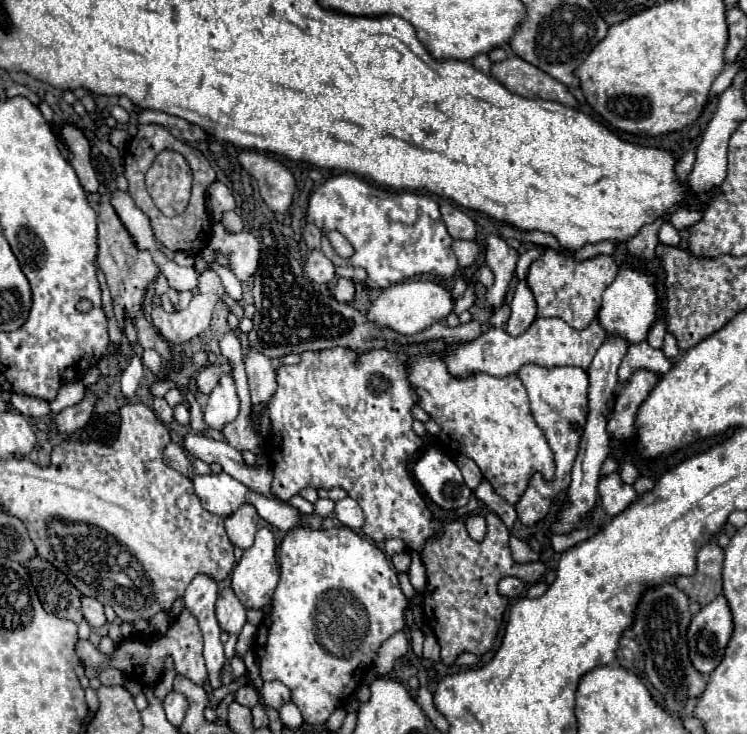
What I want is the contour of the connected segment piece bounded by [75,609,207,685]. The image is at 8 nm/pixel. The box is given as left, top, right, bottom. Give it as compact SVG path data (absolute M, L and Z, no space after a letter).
M183 609L183 613L177 617L175 625L171 623L167 635L151 637L151 643L145 641L145 639L123 641L111 657L105 657L103 653L99 653L99 649L91 641L79 641L75 651L77 651L83 665L91 665L91 667L99 667L99 669L105 669L105 667L113 665L113 667L125 671L133 681L137 681L141 685L143 683L145 685L157 683L157 679L163 675L163 659L167 655L173 657L175 671L179 675L191 679L195 685L203 685L203 681L207 679L207 669L205 669L205 661L203 661L203 635L199 633L197 623L195 623L195 619L191 617L191 613L187 609Z

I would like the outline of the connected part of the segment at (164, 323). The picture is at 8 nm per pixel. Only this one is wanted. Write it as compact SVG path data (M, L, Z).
M203 271L199 275L199 295L191 299L189 307L177 313L167 313L157 307L151 311L151 323L169 343L185 345L209 327L213 307L223 293L225 289L219 277L213 271Z

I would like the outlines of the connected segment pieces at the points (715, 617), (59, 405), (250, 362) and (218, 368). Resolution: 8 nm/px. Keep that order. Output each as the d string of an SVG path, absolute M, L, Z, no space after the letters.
M723 595L701 607L701 611L691 619L687 631L689 657L699 673L709 675L719 661L723 661L723 649L727 649L731 633L731 609Z
M81 381L63 383L63 385L59 387L57 397L49 403L49 407L51 407L53 413L59 413L61 409L65 409L65 407L69 407L69 405L79 403L79 401L83 399L83 395L85 395L85 387L83 387Z
M249 349L249 353L245 355L245 369L253 403L267 403L277 389L273 361L257 349Z
M227 363L227 365L207 365L207 367L203 367L203 369L197 373L197 377L195 377L195 387L197 387L197 391L209 395L211 389L217 385L221 373L225 373L225 371L231 373L229 363Z

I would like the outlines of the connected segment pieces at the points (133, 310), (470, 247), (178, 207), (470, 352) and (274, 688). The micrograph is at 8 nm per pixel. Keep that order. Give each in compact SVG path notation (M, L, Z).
M93 193L91 195L91 207L95 209L97 213L97 243L99 243L99 253L97 253L97 267L105 273L107 277L107 285L109 285L109 291L111 291L111 297L113 297L113 311L115 311L115 319L119 323L119 327L123 329L123 315L127 313L129 317L135 317L137 319L137 331L139 331L139 341L141 345L147 349L155 349L159 351L159 355L163 357L163 361L167 363L167 369L169 371L175 371L177 365L179 365L179 359L173 357L171 359L171 353L169 349L165 347L167 343L163 339L157 337L153 325L143 317L143 311L141 311L141 301L143 301L143 295L145 295L145 289L149 285L149 281L153 281L159 273L157 265L153 263L151 259L151 253L147 251L141 251L135 247L135 241L133 237L125 231L125 225L121 223L119 215L115 213L113 205L111 205L111 193Z
M453 241L451 249L453 249L453 253L457 255L461 267L473 265L473 263L475 263L475 257L477 257L477 253L479 253L479 247L477 247L475 241Z
M175 151L159 153L145 175L145 185L153 203L167 217L185 211L191 197L191 183L191 167L185 157Z
M549 317L549 319L535 319L531 327L517 337L511 337L501 327L487 329L479 339L465 343L457 349L457 353L447 355L447 369L451 375L465 377L475 371L485 371L495 377L505 377L517 373L523 365L535 363L539 367L559 367L559 365L573 365L581 369L589 369L595 351L605 341L605 329L599 325L599 319L593 319L585 329L577 331L567 325L563 319Z
M269 681L269 683L263 683L263 699L267 703L267 707L273 707L273 709L279 709L285 701L291 699L291 691L279 683L279 681Z

